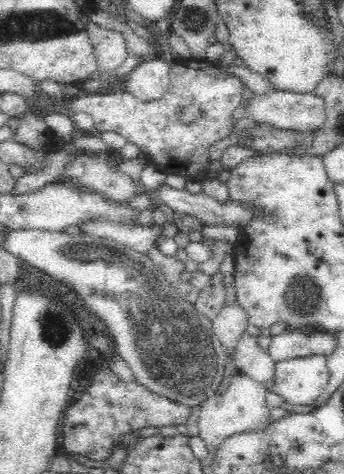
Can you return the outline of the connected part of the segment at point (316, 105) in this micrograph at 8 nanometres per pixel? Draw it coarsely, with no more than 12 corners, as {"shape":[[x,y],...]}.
{"shape":[[273,90],[247,102],[248,117],[280,130],[318,130],[325,100]]}

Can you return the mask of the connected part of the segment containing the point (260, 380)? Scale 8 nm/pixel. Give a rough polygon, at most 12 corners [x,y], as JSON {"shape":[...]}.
{"shape":[[244,330],[230,350],[238,372],[268,389],[275,362]]}

